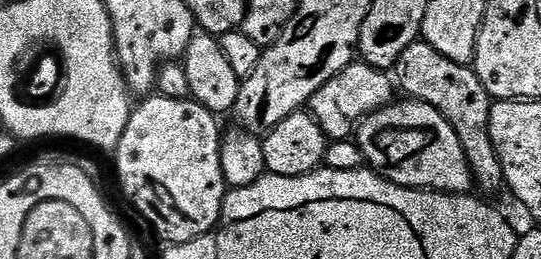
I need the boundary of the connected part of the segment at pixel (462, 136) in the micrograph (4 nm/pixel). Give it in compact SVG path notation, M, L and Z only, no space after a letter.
M423 40L413 42L403 48L403 56L399 56L395 67L395 78L406 90L410 99L431 104L455 128L455 136L459 136L459 144L463 144L463 152L467 156L467 164L473 173L473 181L485 190L502 189L505 181L503 164L495 152L495 144L489 131L489 117L494 99L490 98L487 88L479 80L477 71L472 65L455 64L455 60L447 60L447 56L439 56L431 44Z

